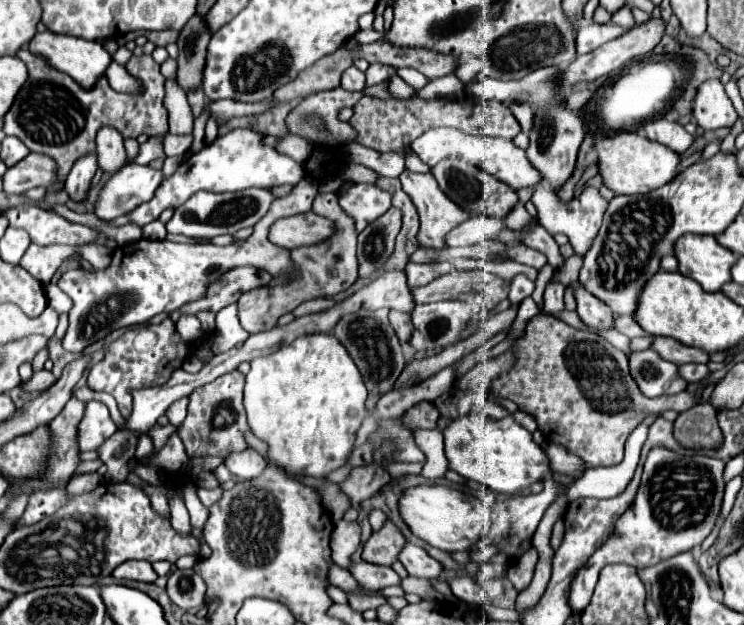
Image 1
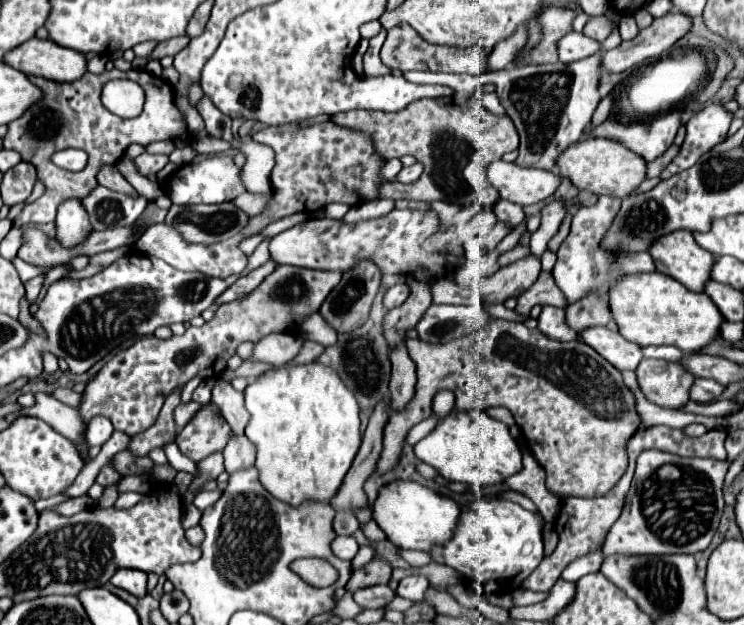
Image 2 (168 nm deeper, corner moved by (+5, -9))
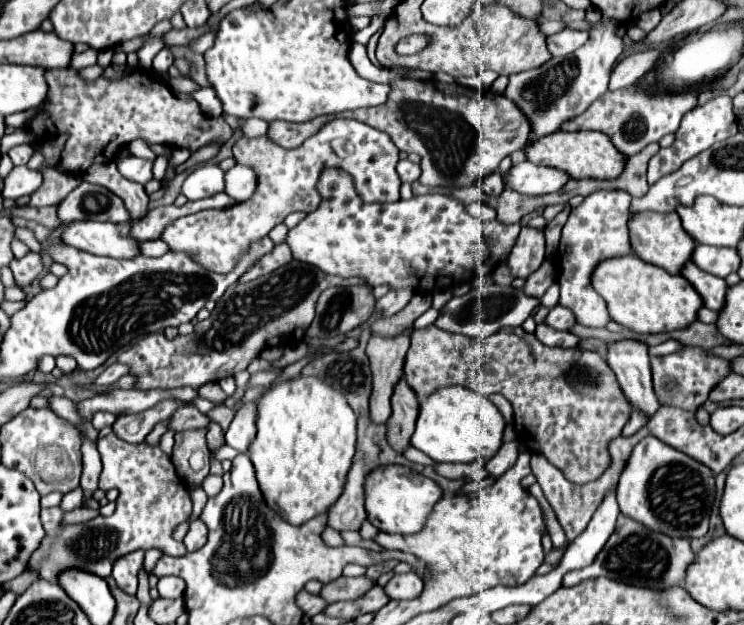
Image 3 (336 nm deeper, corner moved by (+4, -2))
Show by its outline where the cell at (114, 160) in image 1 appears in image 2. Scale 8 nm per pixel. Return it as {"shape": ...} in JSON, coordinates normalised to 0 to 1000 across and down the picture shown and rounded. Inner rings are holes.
{"shape":[[[138,266],[136,275],[130,278],[130,291],[147,304],[155,304],[155,307],[165,307],[171,314],[179,314],[184,317],[184,307],[181,301],[165,285],[165,278],[155,269],[155,266]]]}

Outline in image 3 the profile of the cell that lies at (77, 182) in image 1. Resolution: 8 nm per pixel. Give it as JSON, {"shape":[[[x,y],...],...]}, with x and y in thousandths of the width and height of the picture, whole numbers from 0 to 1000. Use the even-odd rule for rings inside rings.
{"shape":[[[99,354],[83,357],[83,386],[102,398],[142,408],[156,414],[183,411],[185,386],[172,376],[175,357],[132,357],[132,354]]]}

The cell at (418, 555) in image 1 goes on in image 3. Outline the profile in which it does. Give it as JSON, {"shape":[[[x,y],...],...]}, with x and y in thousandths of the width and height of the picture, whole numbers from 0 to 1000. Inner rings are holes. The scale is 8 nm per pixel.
{"shape":[[[559,917],[530,920],[524,933],[516,939],[524,958],[556,958],[567,949],[567,942],[570,942],[570,930]]]}

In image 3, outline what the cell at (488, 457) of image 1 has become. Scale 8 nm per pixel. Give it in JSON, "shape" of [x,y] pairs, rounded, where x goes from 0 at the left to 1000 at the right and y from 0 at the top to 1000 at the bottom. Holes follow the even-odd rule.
{"shape":[[[608,616],[589,622],[565,645],[565,664],[551,709],[589,741],[656,741],[675,715],[677,683],[680,677],[675,661],[659,645],[656,635],[626,619]]]}

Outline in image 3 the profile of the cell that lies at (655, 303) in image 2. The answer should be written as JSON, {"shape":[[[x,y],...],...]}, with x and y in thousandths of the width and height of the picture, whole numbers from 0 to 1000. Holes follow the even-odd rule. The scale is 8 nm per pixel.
{"shape":[[[855,408],[809,418],[796,440],[796,456],[812,475],[820,507],[860,536],[922,526],[935,514],[941,491],[946,491],[944,475],[917,440],[901,440],[895,430],[874,424]]]}

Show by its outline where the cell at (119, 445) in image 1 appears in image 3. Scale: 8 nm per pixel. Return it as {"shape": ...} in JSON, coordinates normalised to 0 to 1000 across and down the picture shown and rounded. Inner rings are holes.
{"shape":[[[245,648],[226,670],[226,686],[237,693],[250,686],[263,686],[263,683],[280,683],[280,667],[272,664],[261,648]]]}

